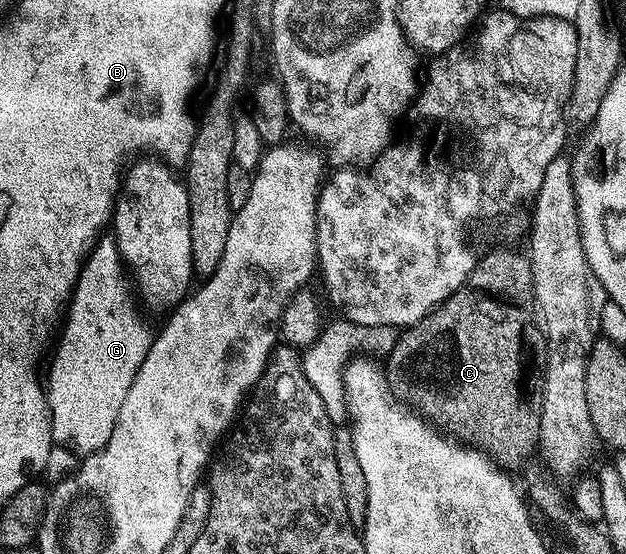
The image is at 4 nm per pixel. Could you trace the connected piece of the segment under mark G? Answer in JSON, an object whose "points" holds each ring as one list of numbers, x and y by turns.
{"points":[[101,237,91,248,86,261,81,265,80,278,66,306,63,319,64,331,60,334,60,343,52,354,52,363,46,370,46,397,48,399,48,419,52,421,52,441,73,451,77,456,87,456,102,449,114,432,118,412,122,412,122,403,146,352,150,352,153,331,148,331,140,310,136,307,136,298,128,291,130,278,120,249,111,237]]}

